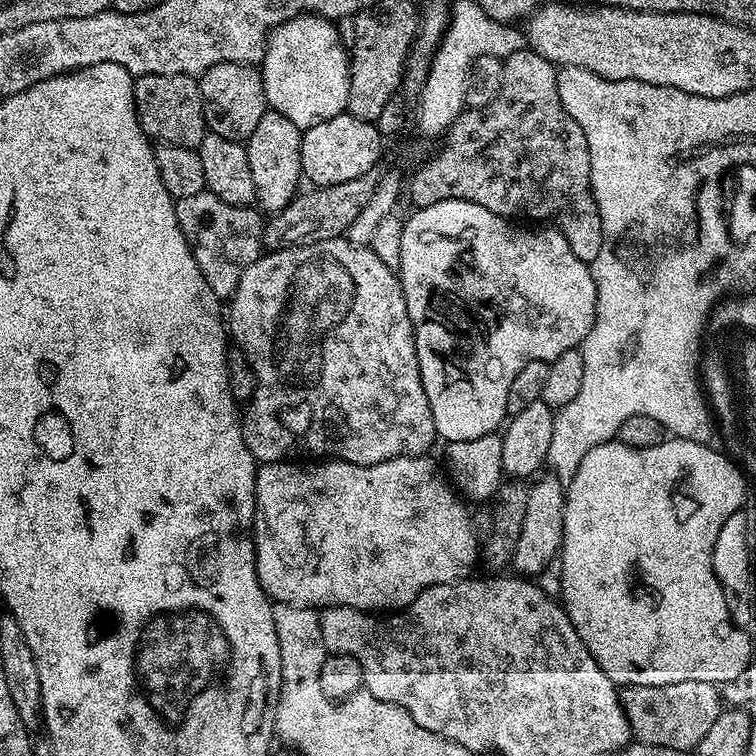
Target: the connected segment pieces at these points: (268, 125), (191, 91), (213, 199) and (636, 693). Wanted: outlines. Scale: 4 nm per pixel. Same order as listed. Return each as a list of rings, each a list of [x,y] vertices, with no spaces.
[[[269,110],[262,114],[258,126],[254,126],[254,134],[248,136],[246,147],[250,174],[254,174],[255,203],[268,214],[282,211],[302,188],[302,129],[294,126],[290,118],[282,118],[282,114]]]
[[[146,74],[134,80],[134,102],[138,122],[153,141],[199,149],[206,134],[202,94],[197,77],[186,74]]]
[[[207,190],[176,200],[176,213],[178,226],[202,270],[202,278],[210,282],[210,290],[214,290],[216,296],[230,298],[235,294],[246,266],[254,263],[265,251],[265,217],[255,207],[222,202],[222,198]]]
[[[670,682],[666,686],[630,686],[620,692],[620,704],[639,743],[691,753],[722,711],[721,689],[710,682]]]

